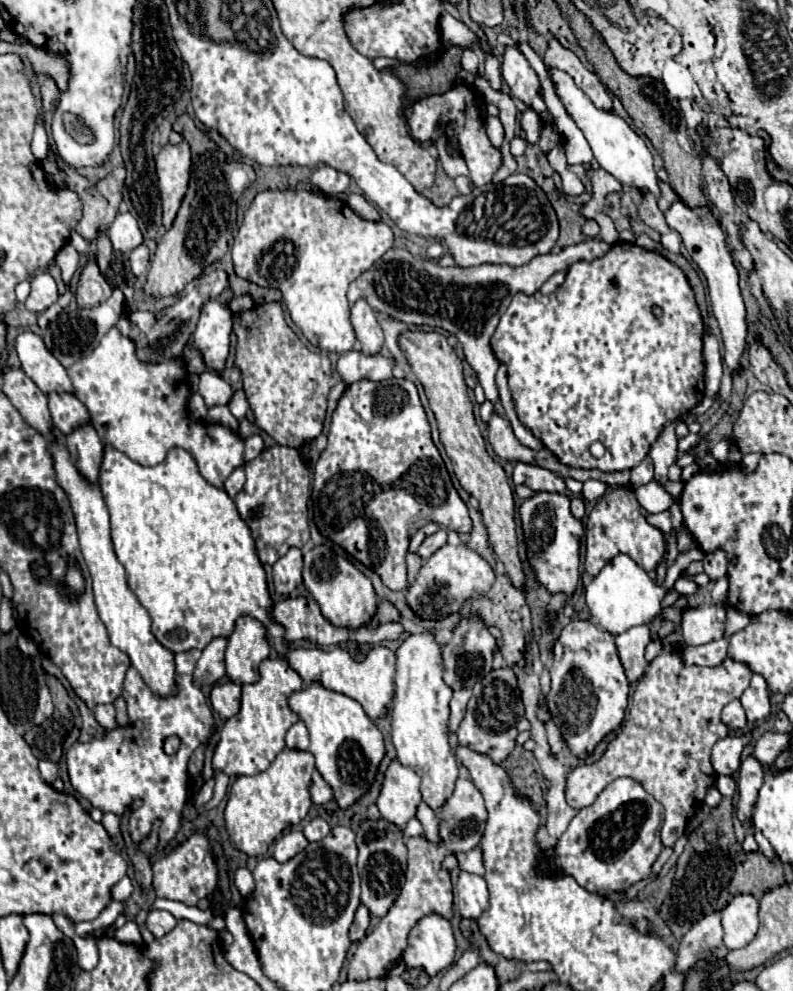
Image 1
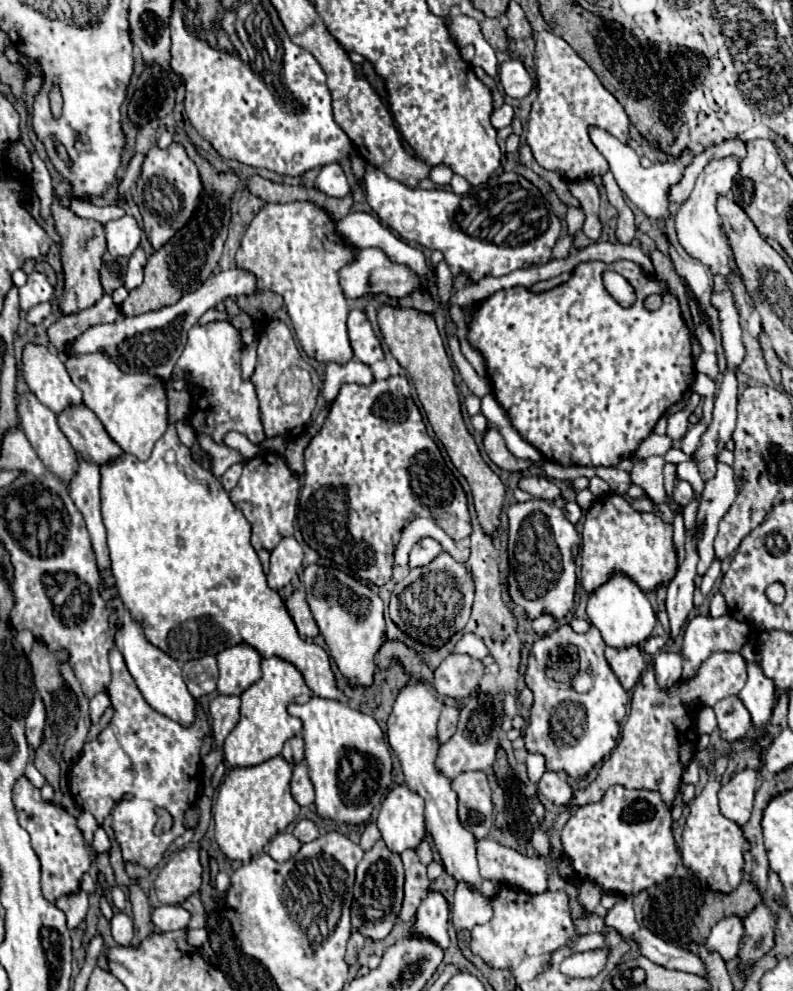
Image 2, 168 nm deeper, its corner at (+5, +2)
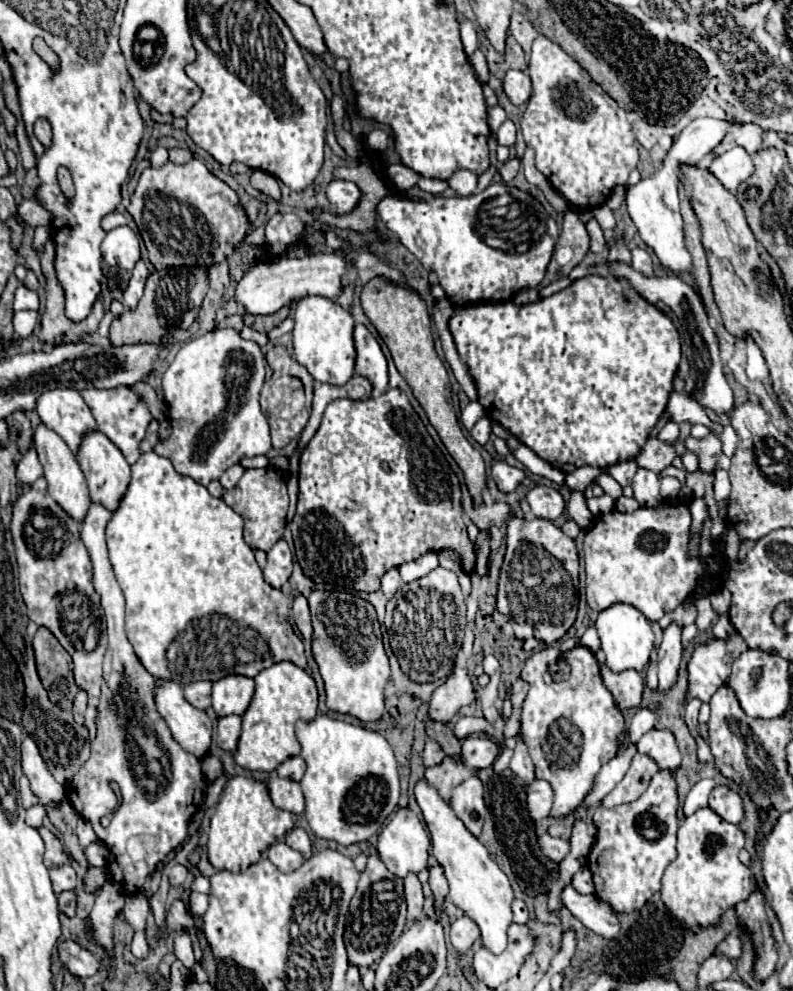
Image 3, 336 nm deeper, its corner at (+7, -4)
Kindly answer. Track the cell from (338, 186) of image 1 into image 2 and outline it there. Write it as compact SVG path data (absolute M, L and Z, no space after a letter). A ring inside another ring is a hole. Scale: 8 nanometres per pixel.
M330 163L320 171L320 175L316 179L316 187L332 197L344 197L350 193L348 179L338 163Z

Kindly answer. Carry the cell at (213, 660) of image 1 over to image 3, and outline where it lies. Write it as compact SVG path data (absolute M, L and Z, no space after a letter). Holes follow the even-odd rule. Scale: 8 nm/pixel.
M194 681L194 683L188 683L184 687L184 697L194 707L208 709L210 707L210 691L212 691L210 681Z

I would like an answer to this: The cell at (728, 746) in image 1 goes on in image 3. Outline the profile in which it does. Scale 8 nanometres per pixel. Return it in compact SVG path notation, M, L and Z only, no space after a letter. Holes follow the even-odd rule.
M702 807L684 819L682 827L678 829L676 849L678 849L678 857L676 857L676 861L672 861L668 865L668 869L662 877L662 901L676 915L676 919L680 919L686 927L690 927L690 931L698 931L700 927L714 925L726 909L744 901L754 891L752 873L738 859L740 849L744 849L744 831L738 825L724 821L710 807Z

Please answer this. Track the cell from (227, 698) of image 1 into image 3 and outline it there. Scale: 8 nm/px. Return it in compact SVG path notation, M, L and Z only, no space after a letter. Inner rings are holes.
M226 715L218 719L218 747L224 751L234 751L240 737L240 717Z

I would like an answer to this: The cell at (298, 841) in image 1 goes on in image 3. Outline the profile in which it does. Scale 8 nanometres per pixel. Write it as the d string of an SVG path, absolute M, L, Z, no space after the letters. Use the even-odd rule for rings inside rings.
M276 843L276 845L272 845L272 847L268 849L268 859L270 859L280 871L284 871L284 873L298 869L298 865L302 865L302 861L304 861L302 853L294 851L294 849L288 847L286 843Z

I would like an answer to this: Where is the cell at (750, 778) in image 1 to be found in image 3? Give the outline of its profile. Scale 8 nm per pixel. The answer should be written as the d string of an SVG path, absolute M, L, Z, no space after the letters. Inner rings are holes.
M716 787L710 793L710 803L708 803L722 819L728 823L740 823L744 819L744 801L738 791L730 787Z

